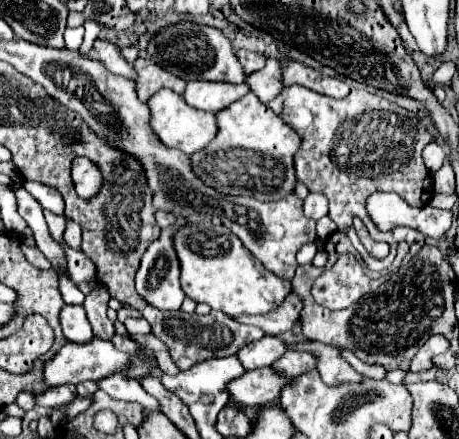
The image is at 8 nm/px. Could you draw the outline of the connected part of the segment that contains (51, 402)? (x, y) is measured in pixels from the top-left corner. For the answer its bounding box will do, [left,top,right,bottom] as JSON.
[35,384,77,408]

